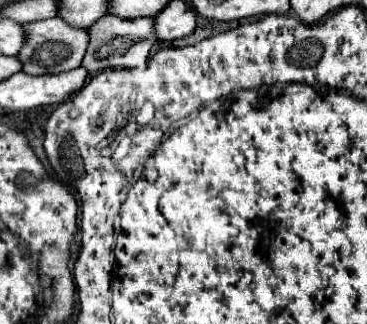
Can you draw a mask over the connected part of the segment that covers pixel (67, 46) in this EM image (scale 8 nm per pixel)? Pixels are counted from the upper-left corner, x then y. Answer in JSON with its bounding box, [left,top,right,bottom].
[15,17,89,75]

